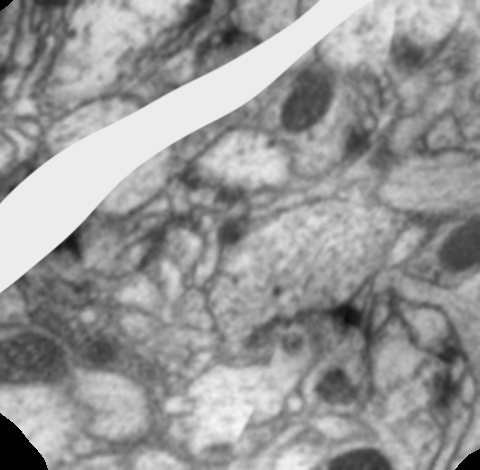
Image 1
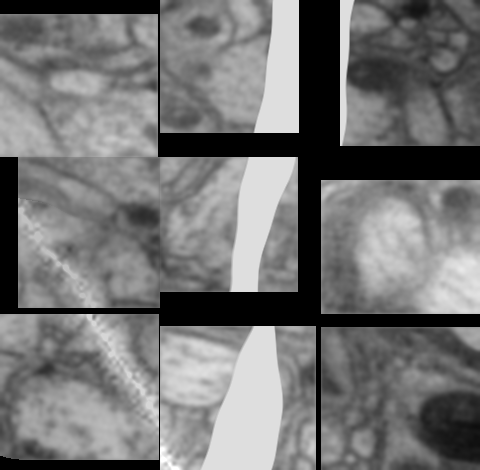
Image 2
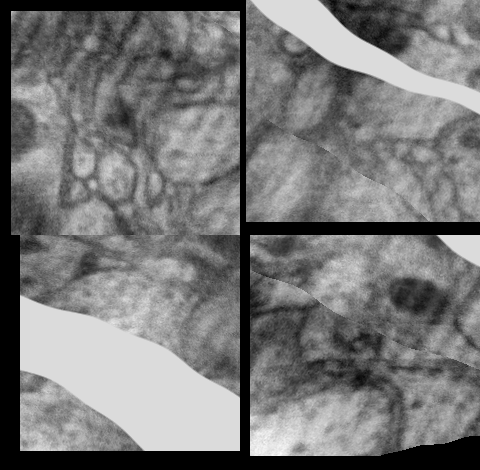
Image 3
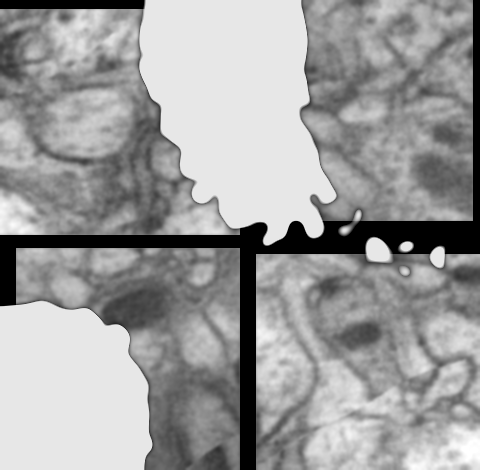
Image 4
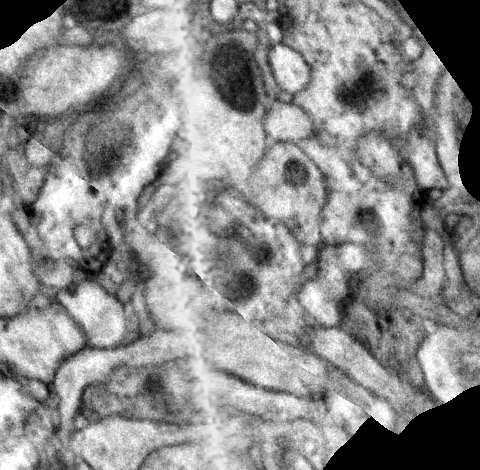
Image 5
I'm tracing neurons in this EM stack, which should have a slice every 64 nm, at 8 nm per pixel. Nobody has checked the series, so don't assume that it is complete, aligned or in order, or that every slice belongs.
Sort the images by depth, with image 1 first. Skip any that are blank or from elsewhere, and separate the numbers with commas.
1, 3, 2, 4, 5

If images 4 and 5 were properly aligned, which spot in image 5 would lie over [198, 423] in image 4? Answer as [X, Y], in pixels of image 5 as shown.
[103, 79]

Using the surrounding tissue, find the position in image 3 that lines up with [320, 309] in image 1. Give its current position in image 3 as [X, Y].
[69, 287]

